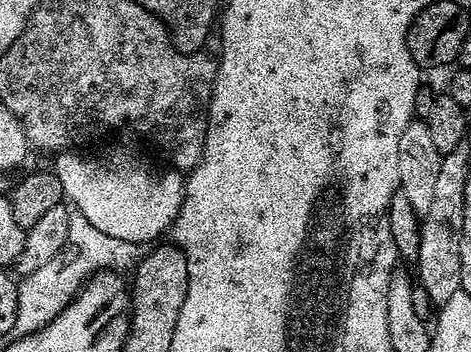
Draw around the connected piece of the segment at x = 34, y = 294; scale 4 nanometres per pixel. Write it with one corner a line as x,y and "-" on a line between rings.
73,212
70,216
70,232
66,232
66,244
50,264
38,268
38,272
25,274
18,282
18,316
16,317
17,335
33,334
41,330
54,316
58,316
69,306
85,282
101,270
119,271
120,266
131,267
137,261
137,243
116,240
114,236
106,236
106,232
98,232
86,216

